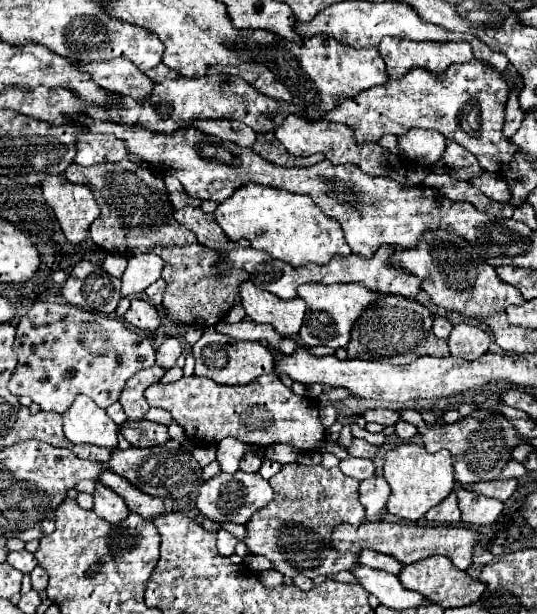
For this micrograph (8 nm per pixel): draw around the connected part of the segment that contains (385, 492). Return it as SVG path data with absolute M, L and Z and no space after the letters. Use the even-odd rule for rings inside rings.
M380 475L360 483L360 503L366 509L366 521L380 519L380 515L386 507L388 495L390 495L390 487L384 481L384 477L380 477Z

